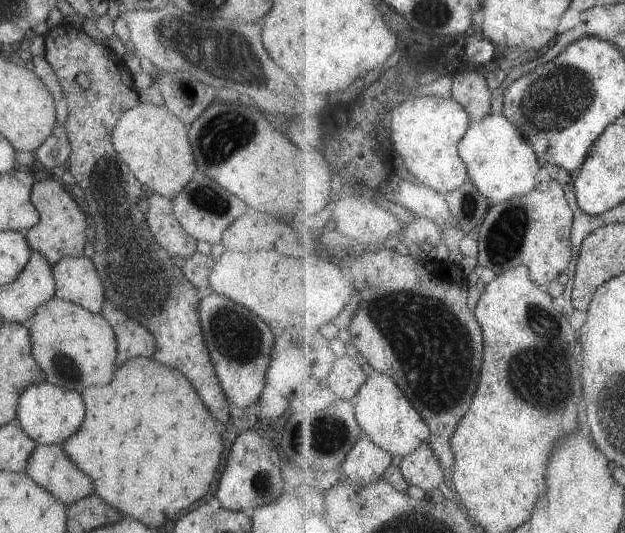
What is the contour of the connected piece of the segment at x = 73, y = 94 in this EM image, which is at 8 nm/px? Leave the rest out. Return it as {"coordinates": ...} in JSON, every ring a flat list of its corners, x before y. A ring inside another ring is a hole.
{"coordinates":[[64,22,49,30,43,29,42,35,45,44,44,59,53,69,67,102,64,128,70,145,68,170,84,190,87,209,85,214,89,216,89,223,96,232,95,242,92,243,94,248,92,261,103,285,104,296,109,298,119,310,123,310,125,314,131,314,131,318,135,318,137,322,139,322,139,308,141,308,141,324,153,335,156,344,155,352,150,357,155,362,179,370,193,384,195,392,199,394,201,402,211,412,211,416,221,423,227,422,229,416,235,416,235,410,218,385,214,366,204,343,198,315,197,292,193,285,187,282,185,275,181,274,181,270,173,266,172,257,155,242,149,232,144,214,137,209,137,202,142,193,141,184,121,161,111,143,111,132,117,118,120,118,125,110,134,108,140,103,132,75,119,56,99,41,89,38,79,28],[81,73,89,78,87,89,79,88,75,82,75,77]]}

